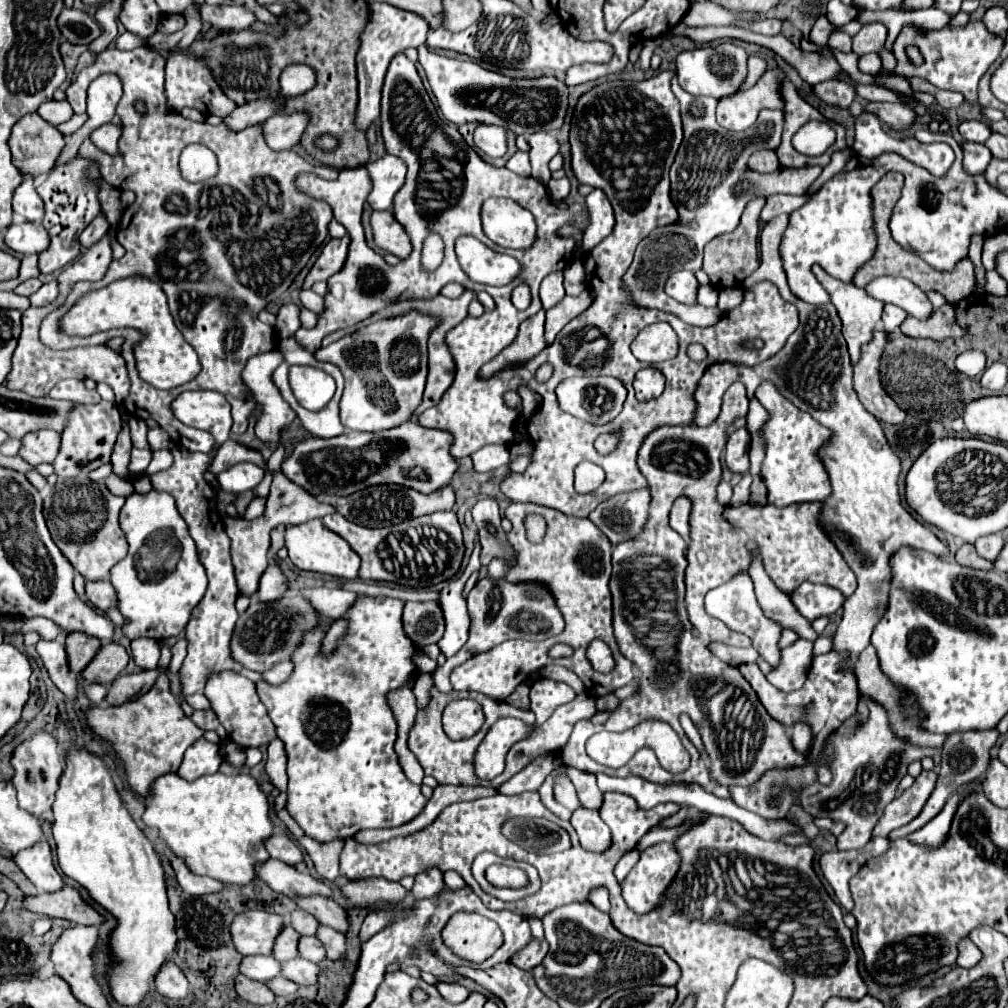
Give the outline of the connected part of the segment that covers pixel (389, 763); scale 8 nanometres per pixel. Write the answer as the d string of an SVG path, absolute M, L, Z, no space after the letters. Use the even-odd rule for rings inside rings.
M359 598L345 614L345 618L349 618L349 630L329 658L319 654L323 632L315 628L315 632L307 632L307 636L303 636L303 644L293 656L295 672L291 680L281 686L265 682L257 684L259 698L275 724L277 736L285 742L289 756L287 810L303 832L317 842L345 840L367 828L401 826L413 820L427 804L427 798L421 794L421 786L409 782L397 762L397 754L393 750L397 722L385 702L387 692L401 686L413 686L415 678L415 664L411 660L415 644L407 640L407 634L401 628L401 612L401 600Z

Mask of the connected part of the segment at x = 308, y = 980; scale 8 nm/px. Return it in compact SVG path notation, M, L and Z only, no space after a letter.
M289 960L287 964L283 964L283 976L301 984L301 986L311 986L317 982L317 976L321 972L321 966L319 964L313 964L309 960Z

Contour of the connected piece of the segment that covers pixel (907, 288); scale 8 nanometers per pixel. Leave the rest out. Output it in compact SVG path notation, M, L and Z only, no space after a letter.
M881 276L879 280L873 280L865 290L877 300L895 304L919 320L927 320L927 316L933 314L933 304L929 302L927 294L907 278Z

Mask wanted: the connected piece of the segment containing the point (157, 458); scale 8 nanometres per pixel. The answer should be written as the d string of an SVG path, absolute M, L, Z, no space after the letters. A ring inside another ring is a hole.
M157 450L157 452L153 452L153 460L151 460L149 468L147 468L147 474L151 476L151 474L155 474L155 472L167 470L171 464L173 464L173 454L171 454L171 450Z

